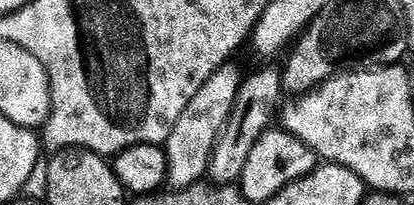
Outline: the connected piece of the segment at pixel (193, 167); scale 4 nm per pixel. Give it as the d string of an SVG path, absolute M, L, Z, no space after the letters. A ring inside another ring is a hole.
M235 63L223 65L213 75L209 75L209 79L203 84L203 89L197 91L197 95L189 103L186 113L173 127L165 146L165 152L169 181L172 181L175 189L187 189L188 186L196 184L202 178L199 177L202 173L204 176L204 166L208 164L209 154L213 149L213 141L210 141L210 137L215 139L220 136L223 126L226 125L227 119L231 115L231 106L236 93L239 92L240 84L241 72L239 73ZM195 136L199 136L196 141L187 141L187 137Z

